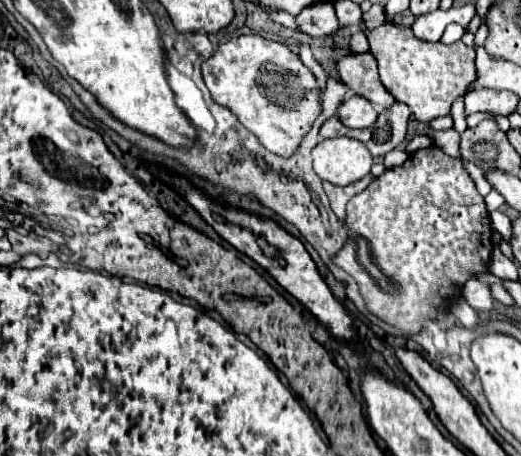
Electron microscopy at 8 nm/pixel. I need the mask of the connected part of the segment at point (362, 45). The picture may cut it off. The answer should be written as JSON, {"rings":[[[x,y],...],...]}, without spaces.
{"rings":[[[355,32],[351,36],[351,42],[349,42],[349,52],[351,53],[363,53],[369,50],[369,44],[367,44],[367,38],[363,32]]]}

